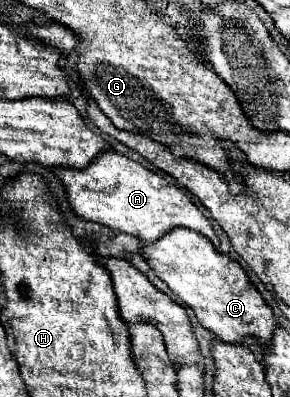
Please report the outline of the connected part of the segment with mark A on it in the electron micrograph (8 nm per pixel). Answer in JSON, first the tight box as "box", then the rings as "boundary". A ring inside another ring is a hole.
{"box":[52,150,218,248],"boundary":[[[104,150],[86,168],[52,168],[66,190],[66,200],[74,214],[82,220],[92,220],[104,224],[112,230],[136,236],[144,242],[154,242],[164,236],[170,228],[184,226],[196,230],[212,240],[218,248],[218,236],[212,230],[208,218],[198,210],[198,206],[174,184],[164,182],[162,174],[150,172],[142,164],[118,154],[114,150]]]}

